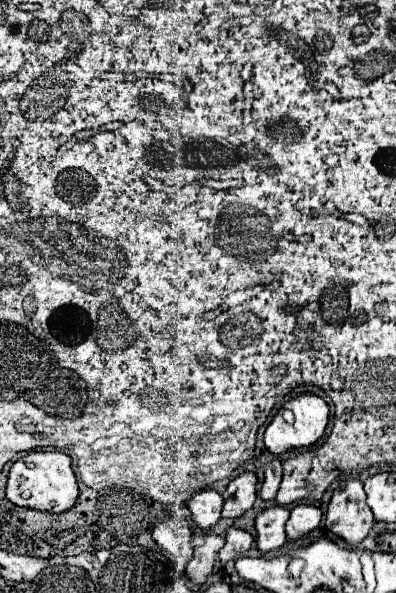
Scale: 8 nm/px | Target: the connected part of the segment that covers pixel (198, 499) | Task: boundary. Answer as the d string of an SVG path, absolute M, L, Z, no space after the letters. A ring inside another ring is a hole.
M213 488L199 490L189 500L189 510L191 510L193 522L203 530L217 524L217 520L221 518L221 506L223 506L223 496Z

